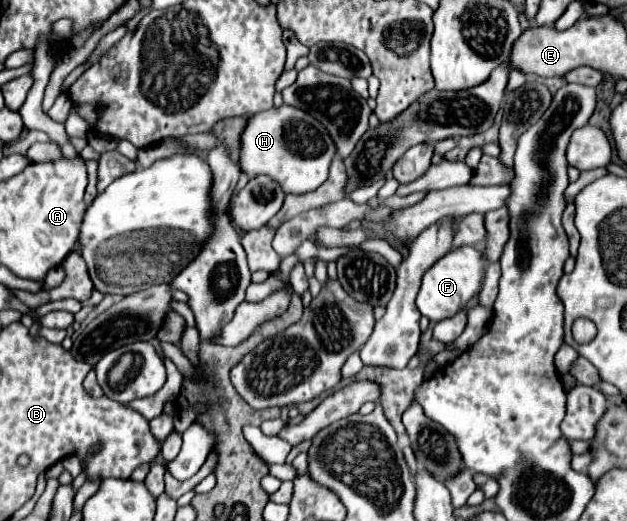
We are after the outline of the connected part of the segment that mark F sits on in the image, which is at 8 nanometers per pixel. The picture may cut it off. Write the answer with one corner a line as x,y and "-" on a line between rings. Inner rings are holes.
474,246
454,248
446,256
442,256
438,262
434,262
426,270
418,298
416,298
416,306
418,306
420,314
432,322
438,322
438,320
454,316
454,312
464,308
466,302
474,294
480,292
480,286
484,280
484,262
486,260
482,260
482,254

